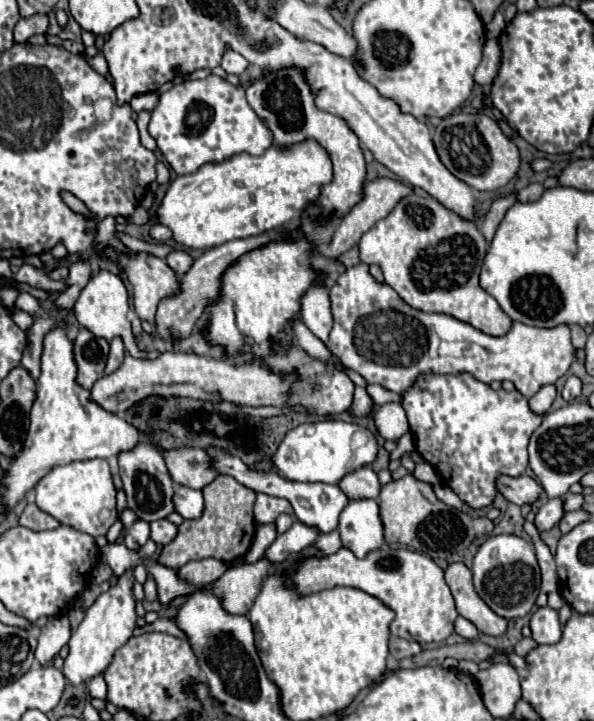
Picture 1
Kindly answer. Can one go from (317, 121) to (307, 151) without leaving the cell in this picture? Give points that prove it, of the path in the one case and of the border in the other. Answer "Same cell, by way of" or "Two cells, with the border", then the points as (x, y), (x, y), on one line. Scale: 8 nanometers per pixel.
Two cells, with the border (273, 145), (284, 149), (306, 140), (318, 142), (328, 152), (333, 168), (332, 181), (322, 188)

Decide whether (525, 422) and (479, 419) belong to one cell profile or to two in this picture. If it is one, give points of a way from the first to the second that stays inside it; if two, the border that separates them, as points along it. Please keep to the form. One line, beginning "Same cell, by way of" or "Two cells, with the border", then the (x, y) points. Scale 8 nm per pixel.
Same cell, by way of (523, 413)

